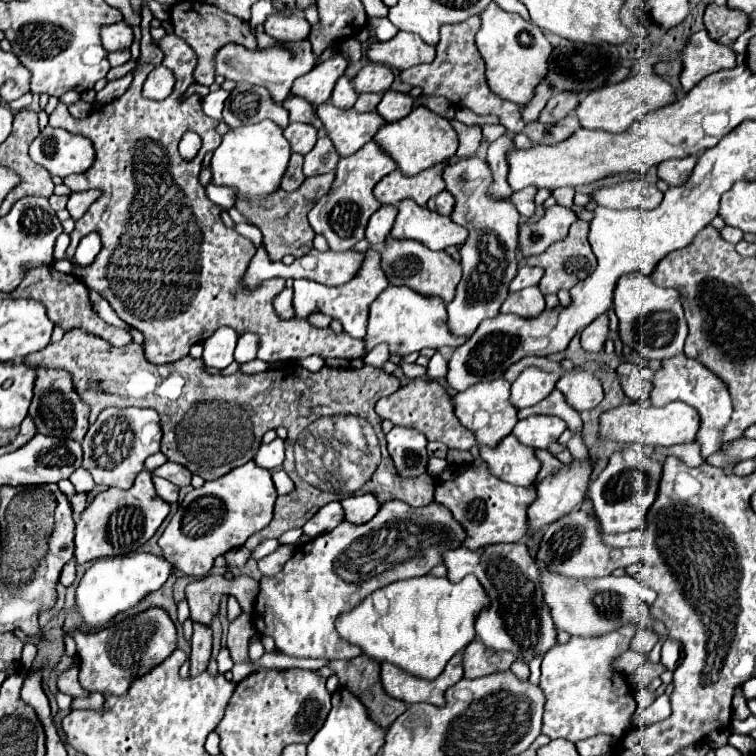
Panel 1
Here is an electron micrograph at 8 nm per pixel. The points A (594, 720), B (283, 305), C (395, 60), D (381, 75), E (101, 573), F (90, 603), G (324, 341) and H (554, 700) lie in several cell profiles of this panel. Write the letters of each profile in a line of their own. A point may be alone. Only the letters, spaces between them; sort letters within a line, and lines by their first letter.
A H
B
C
D
E F
G

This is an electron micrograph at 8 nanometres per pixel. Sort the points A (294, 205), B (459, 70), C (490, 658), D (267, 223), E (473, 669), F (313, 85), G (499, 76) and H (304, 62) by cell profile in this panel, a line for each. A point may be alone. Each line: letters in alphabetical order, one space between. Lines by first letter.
A D
B
C E
F
G
H

